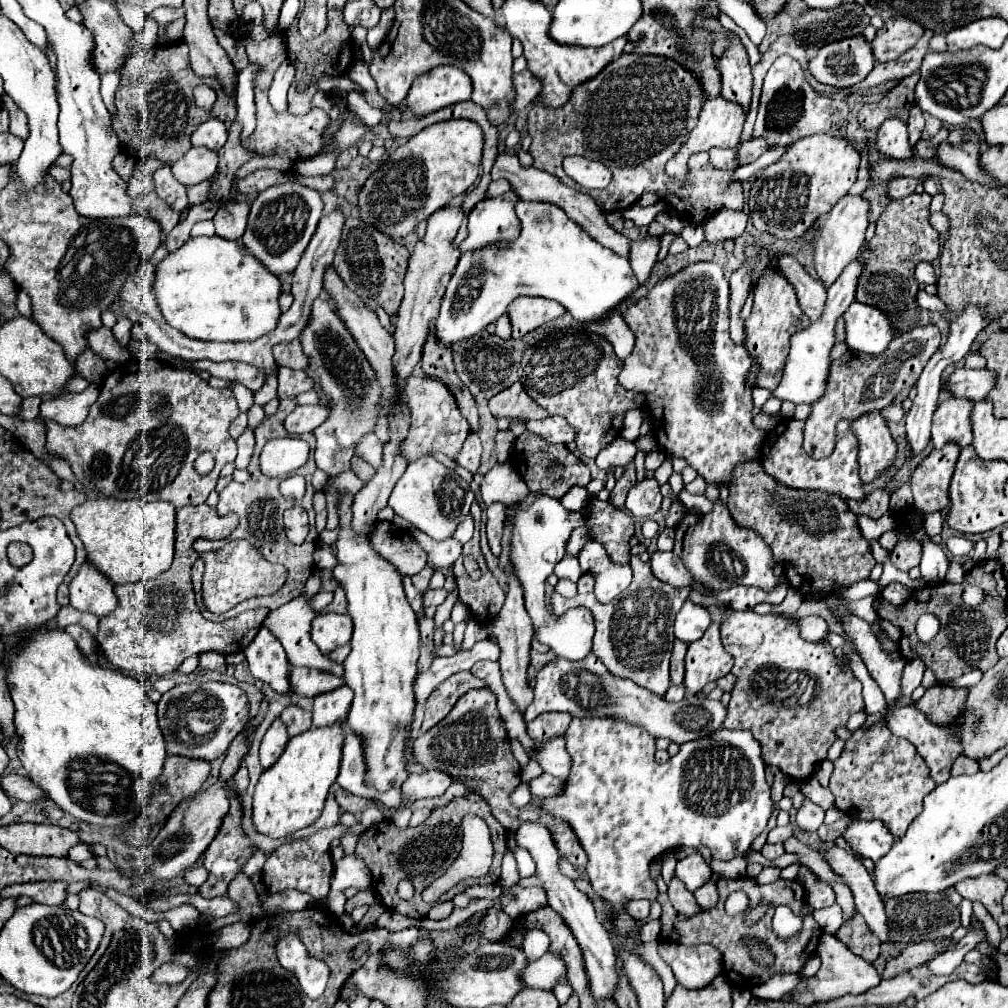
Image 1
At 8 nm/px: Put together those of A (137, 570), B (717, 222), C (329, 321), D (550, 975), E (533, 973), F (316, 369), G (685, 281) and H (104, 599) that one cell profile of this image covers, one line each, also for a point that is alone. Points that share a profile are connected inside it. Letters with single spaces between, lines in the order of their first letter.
A
B
C F
D E
G
H

